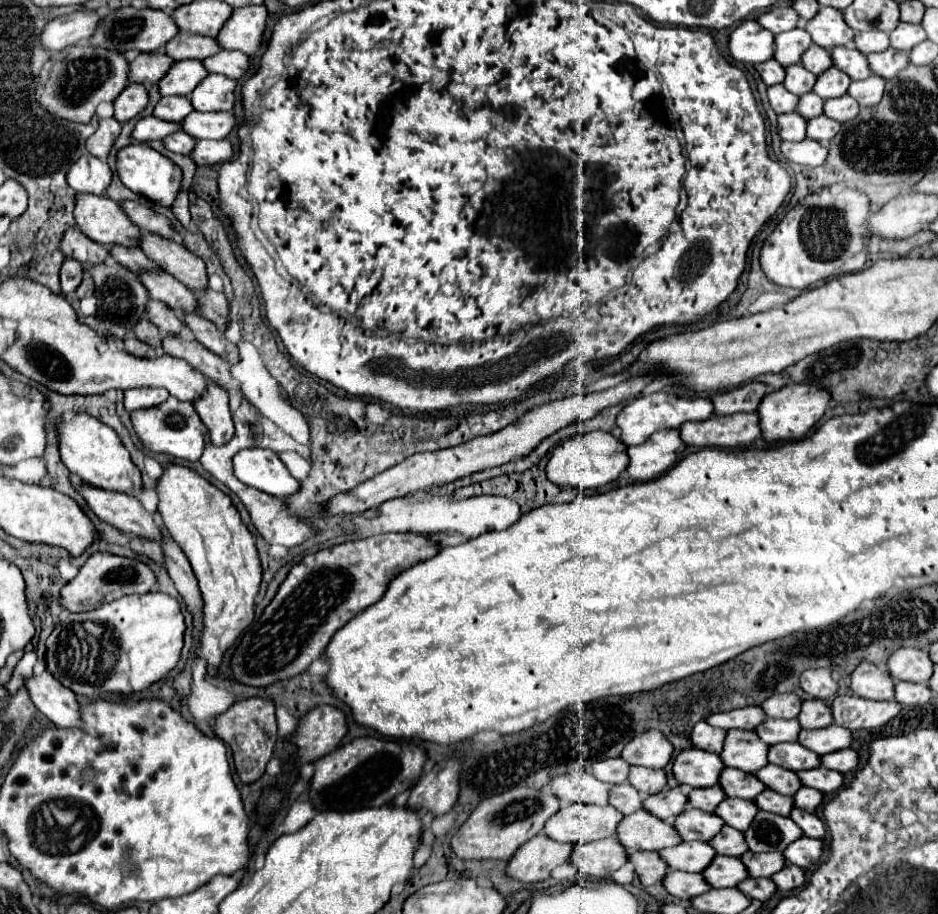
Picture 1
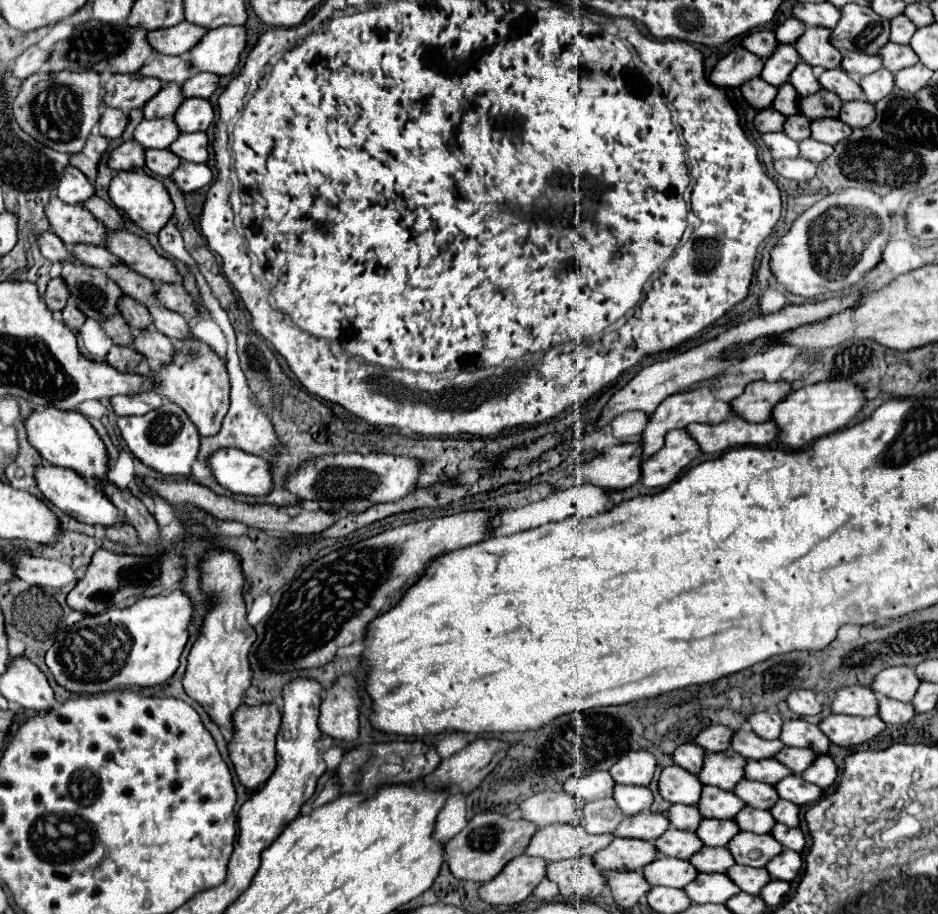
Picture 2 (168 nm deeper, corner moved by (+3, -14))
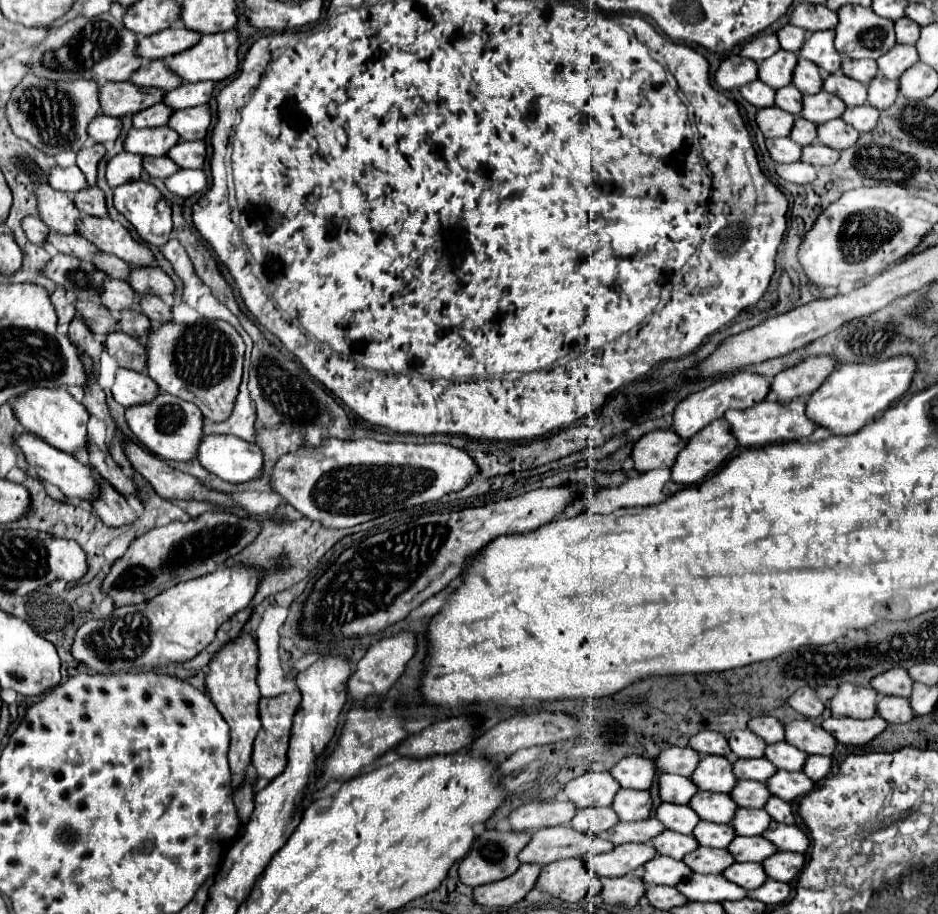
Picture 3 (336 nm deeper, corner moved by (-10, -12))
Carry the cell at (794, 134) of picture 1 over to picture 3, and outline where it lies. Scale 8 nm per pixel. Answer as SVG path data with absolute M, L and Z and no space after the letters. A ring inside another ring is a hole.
M779 137L779 139L767 139L767 149L771 153L771 159L777 163L795 163L801 159L801 145L797 145L791 137Z

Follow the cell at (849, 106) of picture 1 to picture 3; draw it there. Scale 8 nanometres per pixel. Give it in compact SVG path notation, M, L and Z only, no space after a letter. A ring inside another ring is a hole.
M833 119L833 121L827 121L825 125L819 125L817 133L823 145L829 145L831 149L837 149L837 151L843 151L855 145L855 141L859 139L857 129L853 129L851 125L845 125L845 121L841 119Z

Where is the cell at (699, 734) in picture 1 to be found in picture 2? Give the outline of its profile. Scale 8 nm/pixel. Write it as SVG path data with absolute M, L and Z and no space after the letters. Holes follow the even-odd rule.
M684 743L672 753L672 761L674 761L674 765L678 765L690 773L696 773L696 771L700 771L700 765L704 761L704 751L700 751L700 747L696 747L694 743Z

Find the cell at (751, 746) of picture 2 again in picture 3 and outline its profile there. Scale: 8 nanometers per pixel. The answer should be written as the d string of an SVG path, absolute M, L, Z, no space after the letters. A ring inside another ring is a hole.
M745 729L729 733L729 745L737 757L751 757L751 755L763 757L767 743L761 741L761 737L757 737L753 731Z

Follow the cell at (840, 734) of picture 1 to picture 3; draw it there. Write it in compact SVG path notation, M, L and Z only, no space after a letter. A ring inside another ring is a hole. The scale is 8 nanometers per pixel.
M787 741L769 745L765 749L765 759L769 759L777 769L783 771L803 771L807 757L809 757L807 753L801 753L797 747L789 745Z

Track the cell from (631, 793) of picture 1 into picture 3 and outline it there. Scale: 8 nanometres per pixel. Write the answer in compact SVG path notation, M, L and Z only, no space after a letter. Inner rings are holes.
M587 807L587 809L579 809L577 815L571 821L571 825L577 831L593 833L593 835L609 831L617 823L619 823L619 817L613 811L613 807Z

